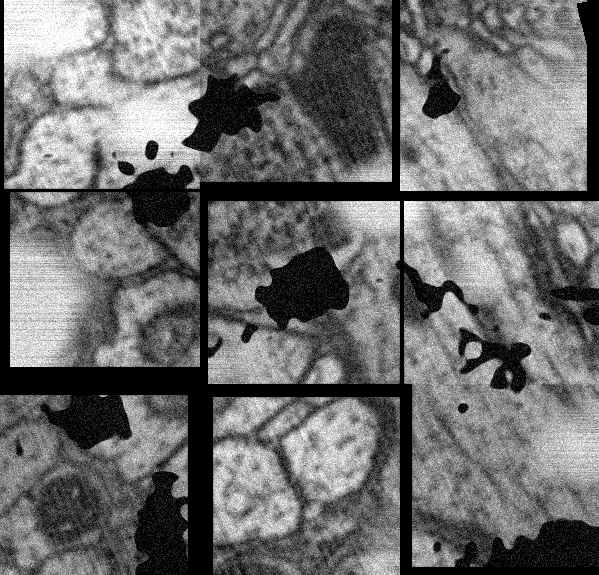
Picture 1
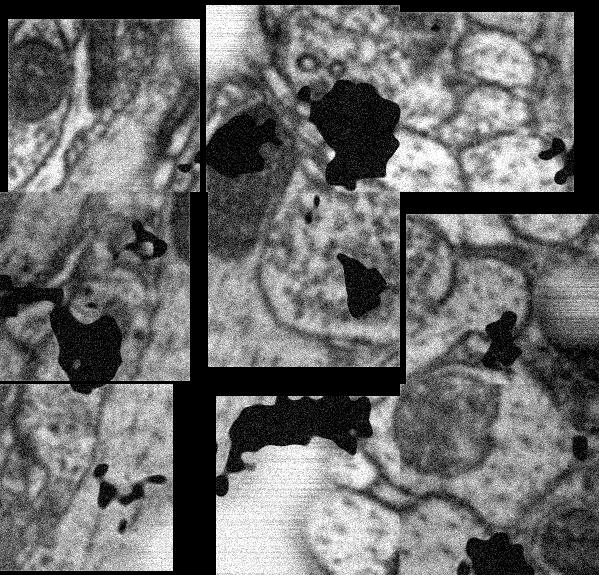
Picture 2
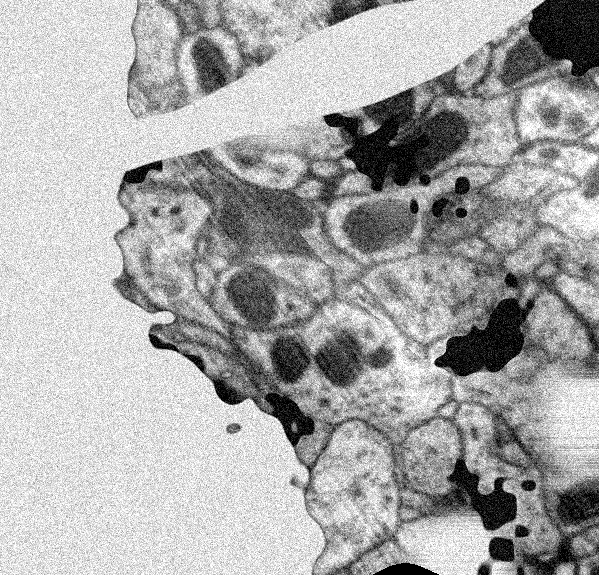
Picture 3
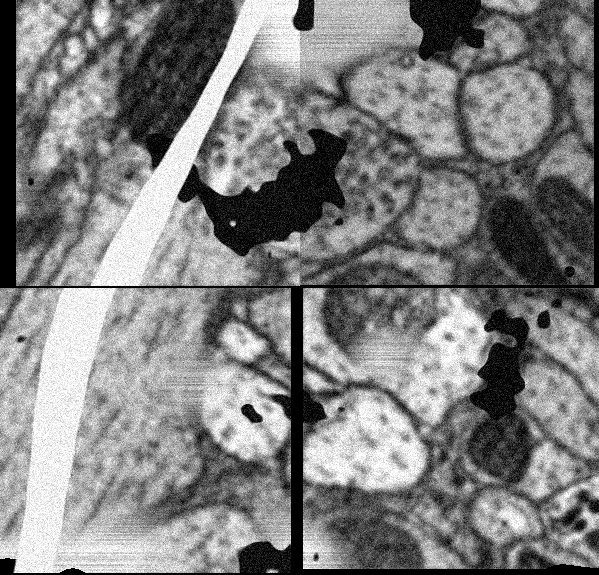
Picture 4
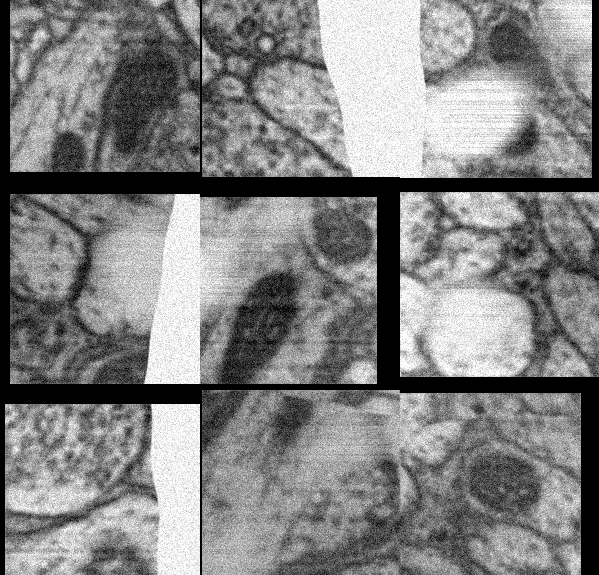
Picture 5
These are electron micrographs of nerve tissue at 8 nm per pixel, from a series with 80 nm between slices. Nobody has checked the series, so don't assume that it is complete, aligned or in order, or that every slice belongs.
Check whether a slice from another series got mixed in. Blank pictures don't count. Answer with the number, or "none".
3

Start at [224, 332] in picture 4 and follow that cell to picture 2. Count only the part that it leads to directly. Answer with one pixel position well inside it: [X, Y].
[348, 468]

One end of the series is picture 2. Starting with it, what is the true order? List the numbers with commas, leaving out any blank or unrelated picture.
2, 4, 1, 5

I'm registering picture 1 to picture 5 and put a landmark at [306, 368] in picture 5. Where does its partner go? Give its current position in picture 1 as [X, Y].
[382, 352]

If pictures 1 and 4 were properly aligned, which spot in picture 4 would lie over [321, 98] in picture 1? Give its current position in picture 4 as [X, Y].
[197, 69]

